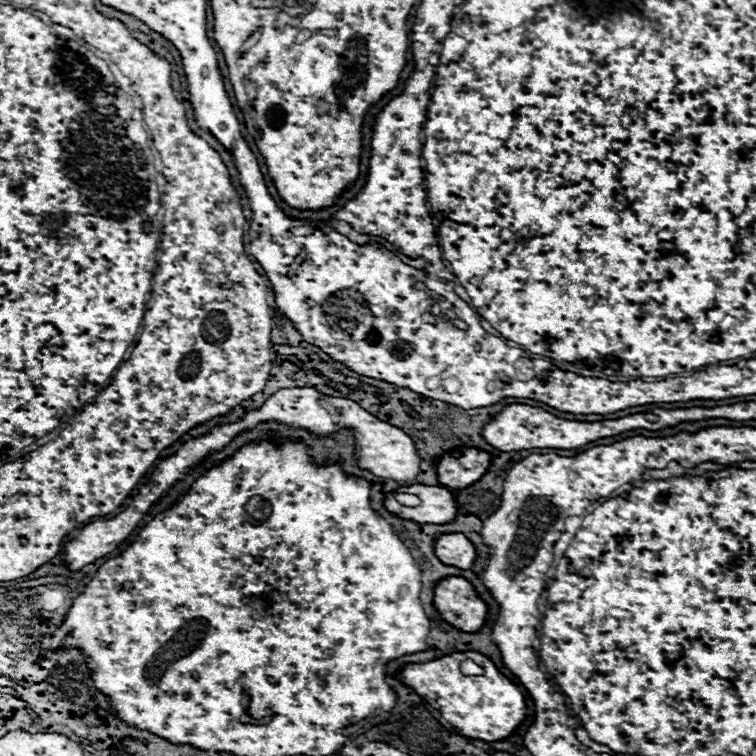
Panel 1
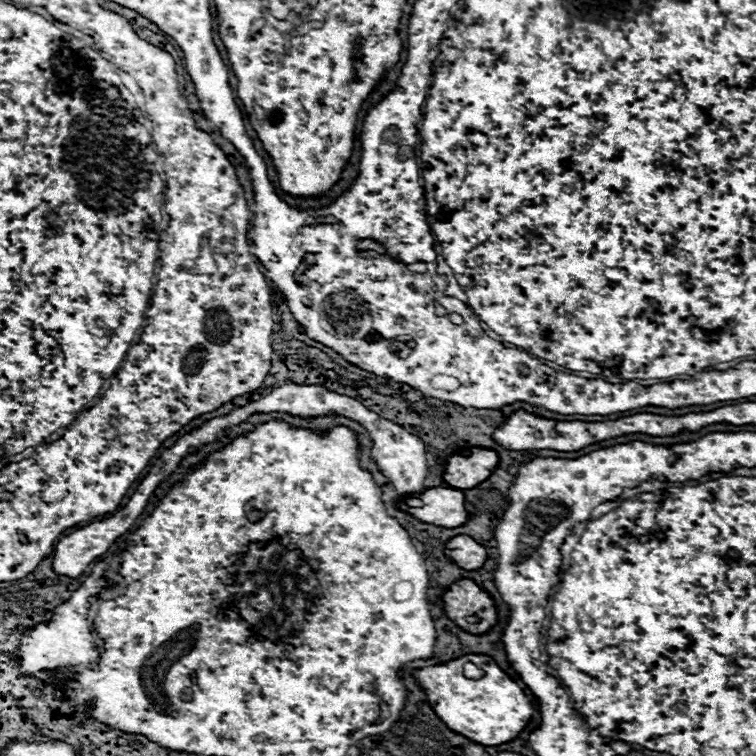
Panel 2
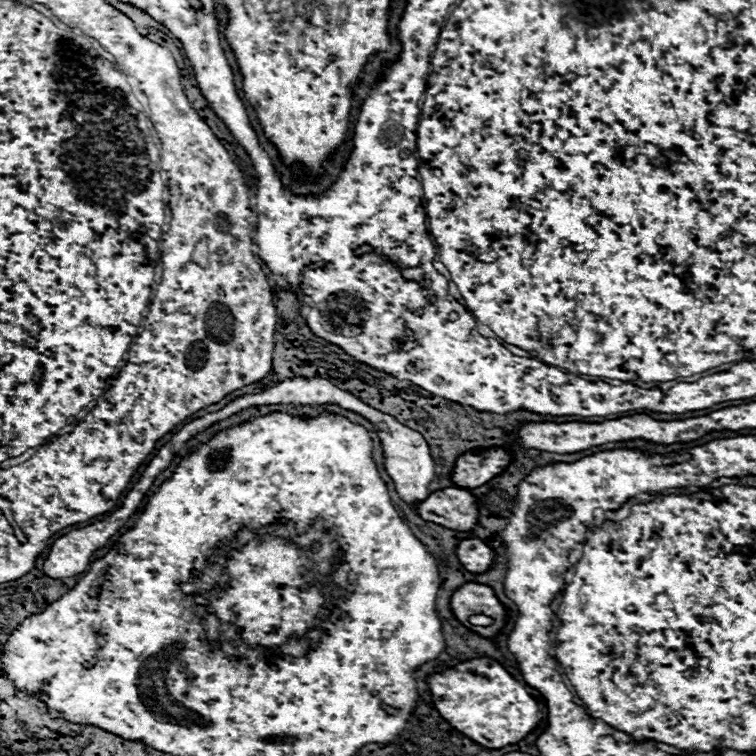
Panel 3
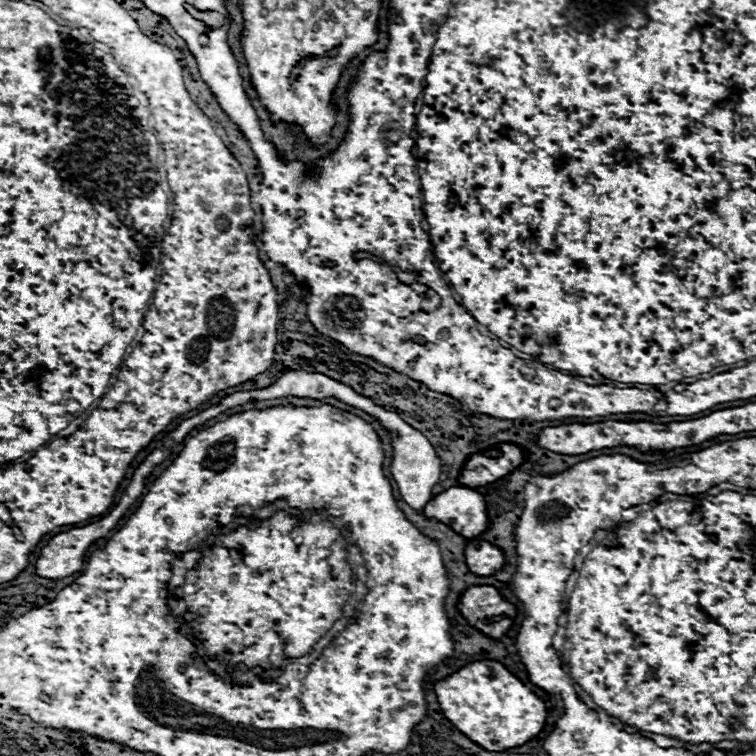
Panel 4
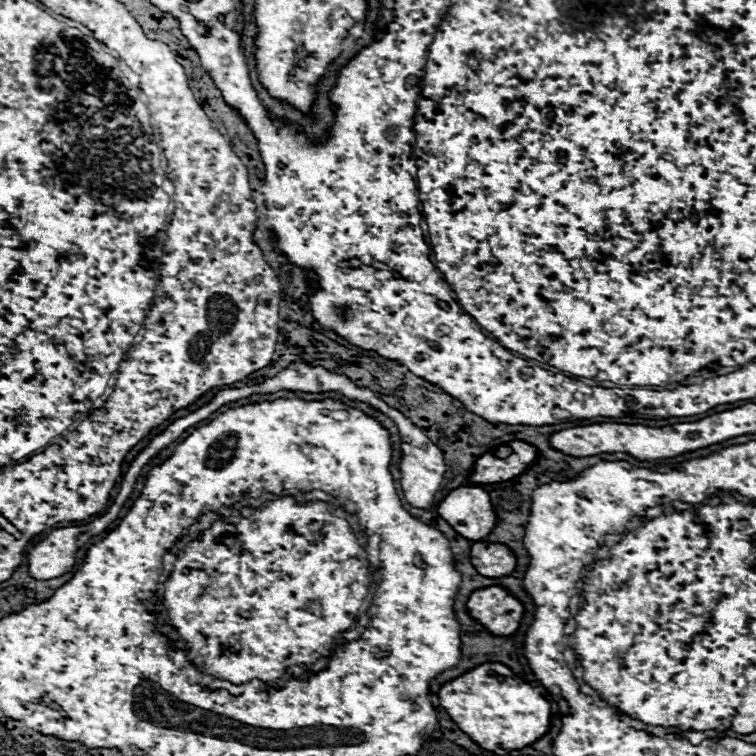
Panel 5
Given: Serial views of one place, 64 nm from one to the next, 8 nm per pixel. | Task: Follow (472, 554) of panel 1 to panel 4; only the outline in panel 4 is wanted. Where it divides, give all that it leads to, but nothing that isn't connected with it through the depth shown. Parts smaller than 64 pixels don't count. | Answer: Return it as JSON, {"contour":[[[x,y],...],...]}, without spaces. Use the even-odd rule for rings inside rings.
{"contour":[[[482,538],[468,540],[464,554],[466,554],[468,568],[478,576],[492,576],[500,568],[506,566],[504,552],[498,546],[492,546],[490,542]]]}

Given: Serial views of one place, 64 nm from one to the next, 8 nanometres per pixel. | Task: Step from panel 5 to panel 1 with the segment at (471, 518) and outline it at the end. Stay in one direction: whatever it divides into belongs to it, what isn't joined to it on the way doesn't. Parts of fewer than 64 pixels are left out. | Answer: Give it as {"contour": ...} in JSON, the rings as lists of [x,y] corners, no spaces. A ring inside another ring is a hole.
{"contour":[[[406,486],[406,488],[398,488],[398,492],[406,492],[406,494],[414,494],[420,498],[420,506],[408,508],[404,504],[400,504],[394,494],[386,496],[386,508],[406,520],[414,520],[414,522],[442,522],[448,524],[452,520],[456,520],[458,516],[458,504],[454,494],[444,488],[444,486]]]}

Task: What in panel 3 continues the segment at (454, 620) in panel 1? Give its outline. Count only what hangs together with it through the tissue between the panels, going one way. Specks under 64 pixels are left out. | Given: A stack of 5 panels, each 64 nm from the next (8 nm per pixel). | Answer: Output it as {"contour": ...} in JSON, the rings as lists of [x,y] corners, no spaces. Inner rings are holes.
{"contour":[[[464,584],[460,590],[454,592],[450,606],[452,606],[454,616],[464,626],[468,626],[470,630],[474,630],[480,636],[494,638],[506,626],[508,610],[498,600],[498,596],[494,594],[494,590],[490,586],[484,586],[484,584]],[[474,614],[490,616],[490,618],[494,618],[494,624],[490,624],[490,626],[474,626],[474,624],[470,624],[468,618],[474,616]]]}

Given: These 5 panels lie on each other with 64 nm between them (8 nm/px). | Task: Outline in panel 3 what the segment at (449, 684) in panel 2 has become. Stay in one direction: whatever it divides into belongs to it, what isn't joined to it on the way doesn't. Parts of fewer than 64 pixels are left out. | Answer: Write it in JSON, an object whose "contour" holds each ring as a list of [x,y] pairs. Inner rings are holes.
{"contour":[[[474,658],[428,678],[434,706],[458,732],[488,750],[498,750],[526,738],[542,720],[540,702],[494,658]]]}

